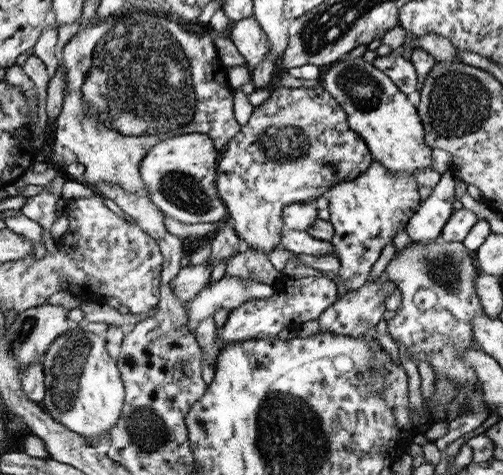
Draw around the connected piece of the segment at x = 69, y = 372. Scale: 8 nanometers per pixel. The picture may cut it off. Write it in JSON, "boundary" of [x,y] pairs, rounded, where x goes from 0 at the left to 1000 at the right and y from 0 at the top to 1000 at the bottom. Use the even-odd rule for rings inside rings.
{"boundary":[[[139,678],[137,695],[99,728],[87,762],[95,813],[95,836],[83,846],[89,863],[191,939],[233,895],[249,853],[249,808],[235,794],[231,760],[211,739],[207,709]]]}

